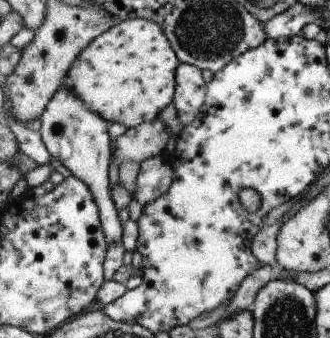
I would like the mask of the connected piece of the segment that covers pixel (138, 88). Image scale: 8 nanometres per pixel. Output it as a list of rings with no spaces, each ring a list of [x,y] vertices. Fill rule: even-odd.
[[[128,19],[97,37],[72,65],[63,81],[80,101],[109,124],[121,123],[128,130],[158,119],[175,100],[179,56],[171,38],[155,21]]]

